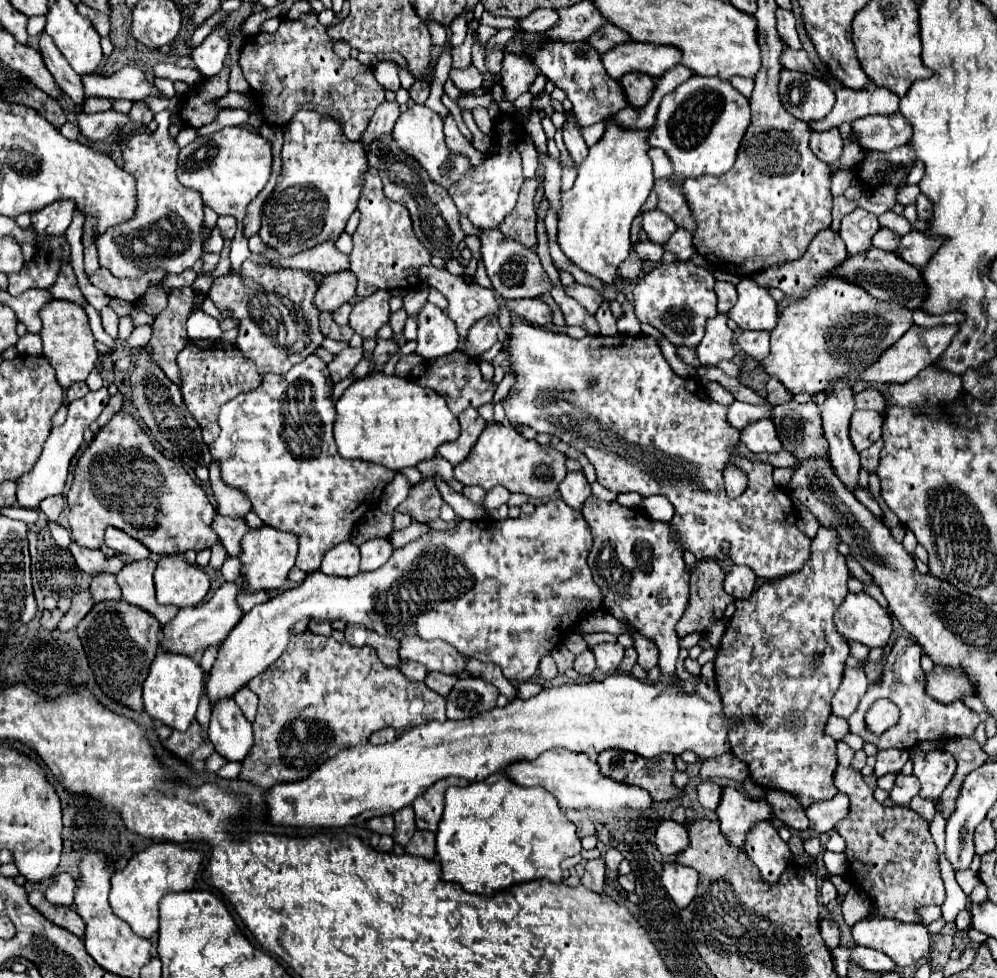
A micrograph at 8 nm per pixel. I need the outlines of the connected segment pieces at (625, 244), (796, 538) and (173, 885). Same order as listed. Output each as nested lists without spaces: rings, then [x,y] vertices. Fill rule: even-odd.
[[[608,122],[604,138],[590,146],[586,160],[578,166],[574,186],[560,194],[556,234],[560,250],[578,268],[606,284],[616,284],[618,264],[630,252],[630,224],[654,186],[646,136],[648,130],[624,130]]]
[[[514,320],[512,322],[512,334],[502,344],[502,350],[506,352],[508,372],[514,374],[514,384],[512,384],[512,388],[508,392],[508,398],[504,402],[504,410],[506,410],[508,422],[510,424],[526,424],[526,426],[530,426],[536,432],[552,434],[552,436],[560,438],[562,442],[570,444],[572,448],[576,448],[578,452],[582,452],[590,460],[590,464],[594,466],[598,482],[604,488],[612,490],[612,492],[618,492],[618,494],[622,494],[622,492],[638,492],[642,498],[652,496],[652,494],[666,496],[674,504],[674,508],[676,508],[676,514],[674,514],[670,522],[671,530],[674,532],[670,538],[682,550],[692,552],[698,562],[702,562],[702,560],[716,560],[716,562],[732,560],[732,564],[748,566],[758,578],[766,578],[766,580],[774,580],[774,578],[786,576],[790,572],[798,572],[798,568],[802,568],[802,564],[806,564],[806,560],[810,558],[810,550],[808,550],[810,548],[810,538],[804,536],[798,530],[798,526],[796,526],[796,518],[798,516],[796,516],[796,508],[794,508],[792,500],[788,498],[788,494],[780,486],[774,484],[774,480],[772,480],[774,466],[770,462],[754,462],[754,460],[748,460],[748,458],[742,458],[742,456],[734,454],[734,448],[738,446],[740,430],[732,428],[726,422],[726,410],[728,408],[722,408],[722,404],[710,400],[710,396],[704,394],[704,390],[702,390],[702,386],[698,386],[698,382],[690,384],[688,380],[676,376],[674,370],[670,368],[670,364],[664,360],[664,356],[662,356],[660,348],[656,346],[654,338],[642,336],[642,334],[638,334],[638,336],[618,334],[618,336],[584,336],[582,340],[572,340],[568,334],[550,332],[550,330],[526,324],[522,320]],[[590,380],[598,380],[598,384],[590,386],[588,384]],[[728,462],[740,466],[748,474],[748,480],[750,480],[746,492],[740,498],[736,498],[736,500],[730,500],[726,496],[726,490],[724,490],[724,484],[722,484],[722,466],[726,466]]]
[[[172,842],[152,844],[142,852],[134,854],[132,860],[126,864],[126,868],[118,870],[112,876],[110,904],[114,914],[124,922],[128,922],[138,936],[150,938],[154,932],[158,932],[158,902],[170,892],[192,890],[202,860],[204,852],[184,848]]]

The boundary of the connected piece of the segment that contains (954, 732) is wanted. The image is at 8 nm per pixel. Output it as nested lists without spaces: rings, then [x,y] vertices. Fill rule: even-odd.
[[[898,638],[888,660],[884,666],[884,676],[878,680],[878,684],[872,684],[868,688],[868,692],[862,696],[856,712],[846,720],[850,726],[852,734],[858,734],[864,742],[874,744],[878,750],[884,748],[900,748],[900,750],[910,750],[912,746],[916,746],[918,742],[924,740],[934,740],[934,738],[956,738],[956,736],[970,736],[974,734],[980,718],[976,712],[972,712],[968,706],[964,706],[962,702],[958,704],[938,704],[936,700],[930,700],[930,696],[926,696],[926,692],[922,692],[922,680],[924,680],[924,670],[920,668],[920,656],[922,656],[922,648],[918,646],[918,642],[914,638]],[[886,698],[890,702],[894,702],[900,710],[900,720],[894,724],[894,728],[886,730],[884,734],[880,734],[878,738],[874,738],[872,732],[868,732],[864,716],[870,710],[870,706],[880,700]]]

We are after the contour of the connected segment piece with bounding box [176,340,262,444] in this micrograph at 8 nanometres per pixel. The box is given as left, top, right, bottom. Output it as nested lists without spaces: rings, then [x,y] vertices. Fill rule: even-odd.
[[[222,340],[188,342],[176,360],[180,368],[180,392],[184,404],[202,428],[202,440],[210,444],[218,438],[220,432],[220,426],[216,422],[218,408],[242,392],[256,390],[262,382],[262,376],[258,376],[258,370],[254,368],[252,360],[246,360],[236,346]]]

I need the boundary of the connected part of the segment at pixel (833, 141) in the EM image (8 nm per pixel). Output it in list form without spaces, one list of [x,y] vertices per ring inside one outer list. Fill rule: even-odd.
[[[832,128],[830,132],[812,132],[810,150],[826,164],[836,162],[842,156],[842,138],[838,128]]]

